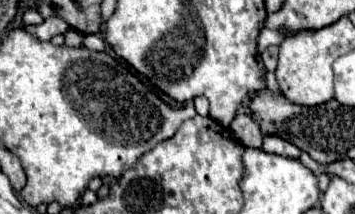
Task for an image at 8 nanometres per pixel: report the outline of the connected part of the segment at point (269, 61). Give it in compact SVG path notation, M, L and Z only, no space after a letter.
M268 47L264 53L262 53L262 63L268 71L274 71L276 69L276 61L278 61L278 47Z

